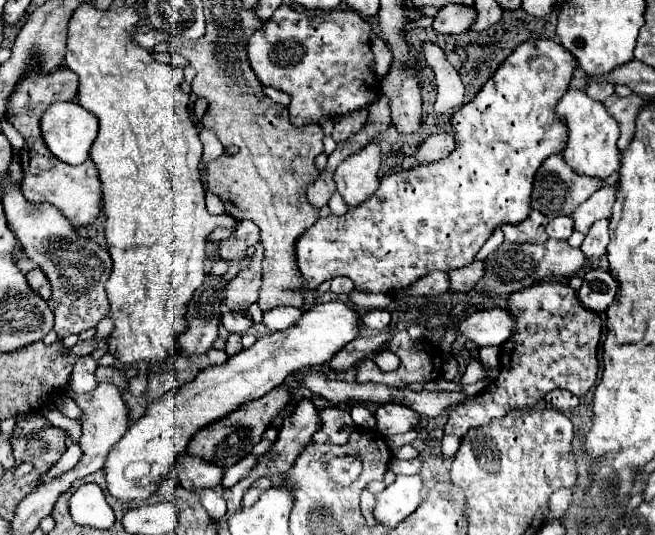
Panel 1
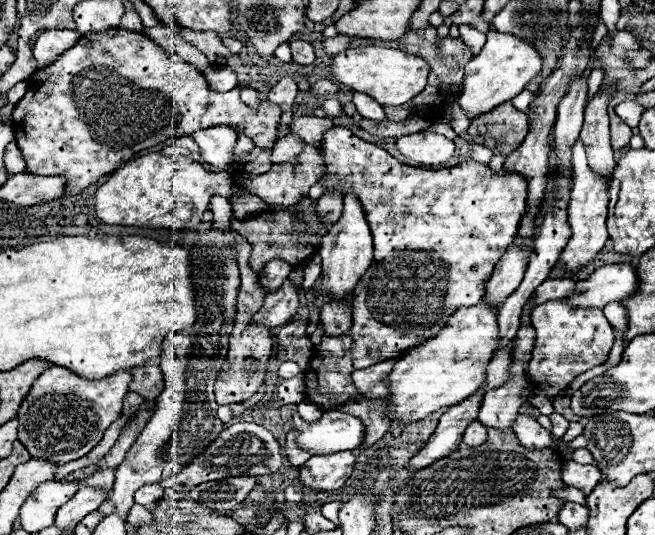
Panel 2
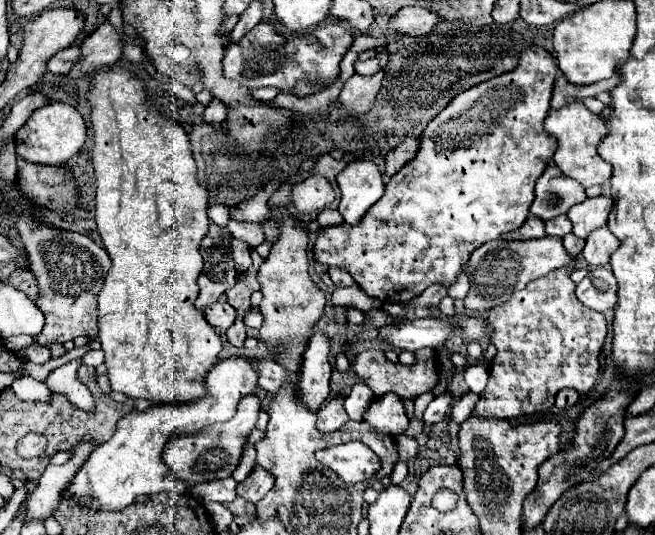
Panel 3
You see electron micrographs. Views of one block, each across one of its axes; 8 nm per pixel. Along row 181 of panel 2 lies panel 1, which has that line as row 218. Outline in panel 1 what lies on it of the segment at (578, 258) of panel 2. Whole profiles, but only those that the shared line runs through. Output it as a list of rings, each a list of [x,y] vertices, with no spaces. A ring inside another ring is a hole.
[[[604,186],[600,188],[598,192],[594,192],[584,204],[580,204],[574,214],[572,214],[572,220],[574,220],[574,228],[582,234],[588,232],[588,228],[596,222],[596,220],[602,220],[602,218],[610,218],[612,214],[612,204],[616,200],[616,190],[612,186]]]

